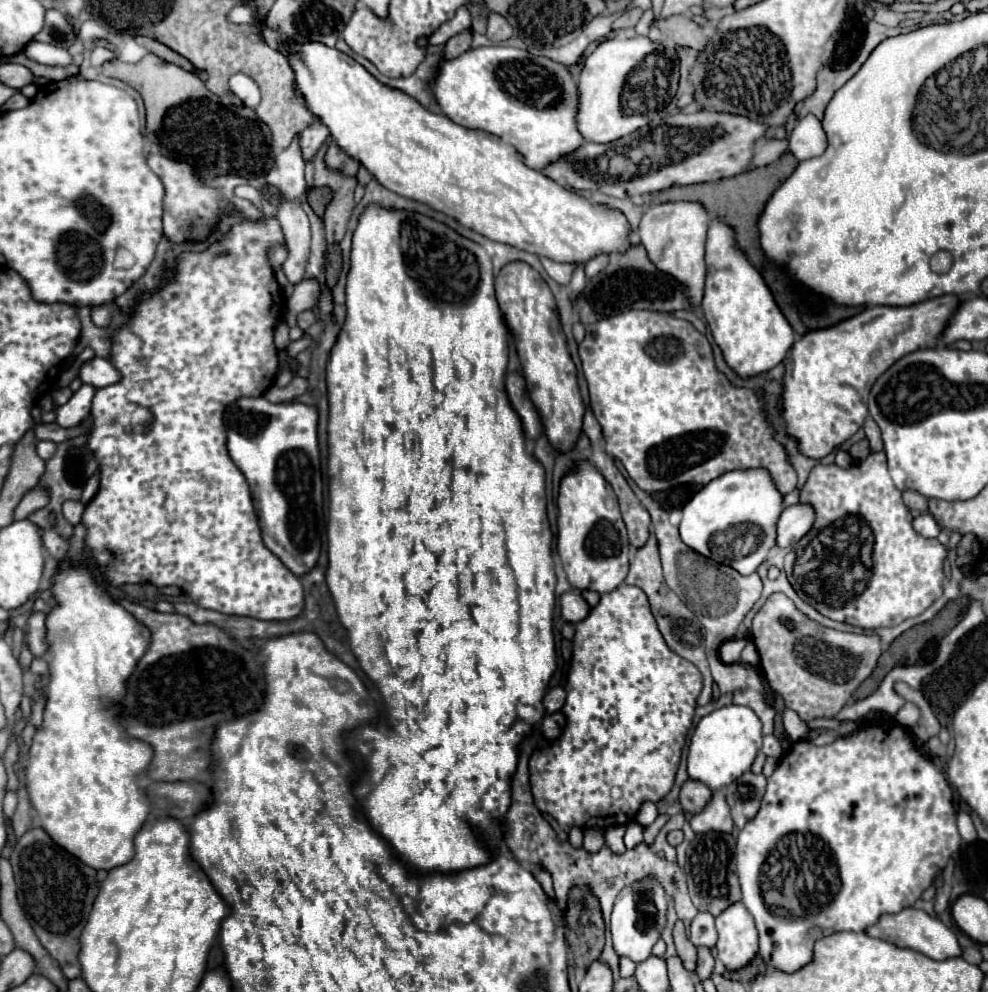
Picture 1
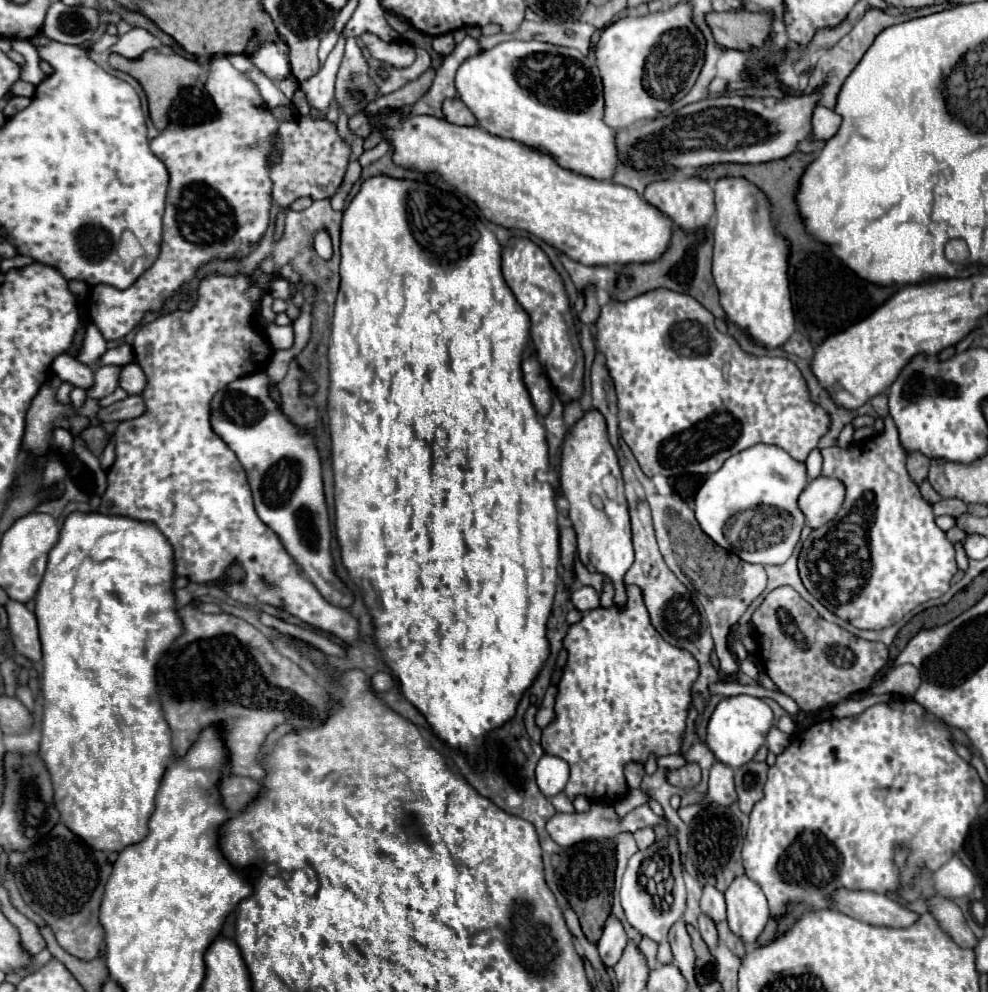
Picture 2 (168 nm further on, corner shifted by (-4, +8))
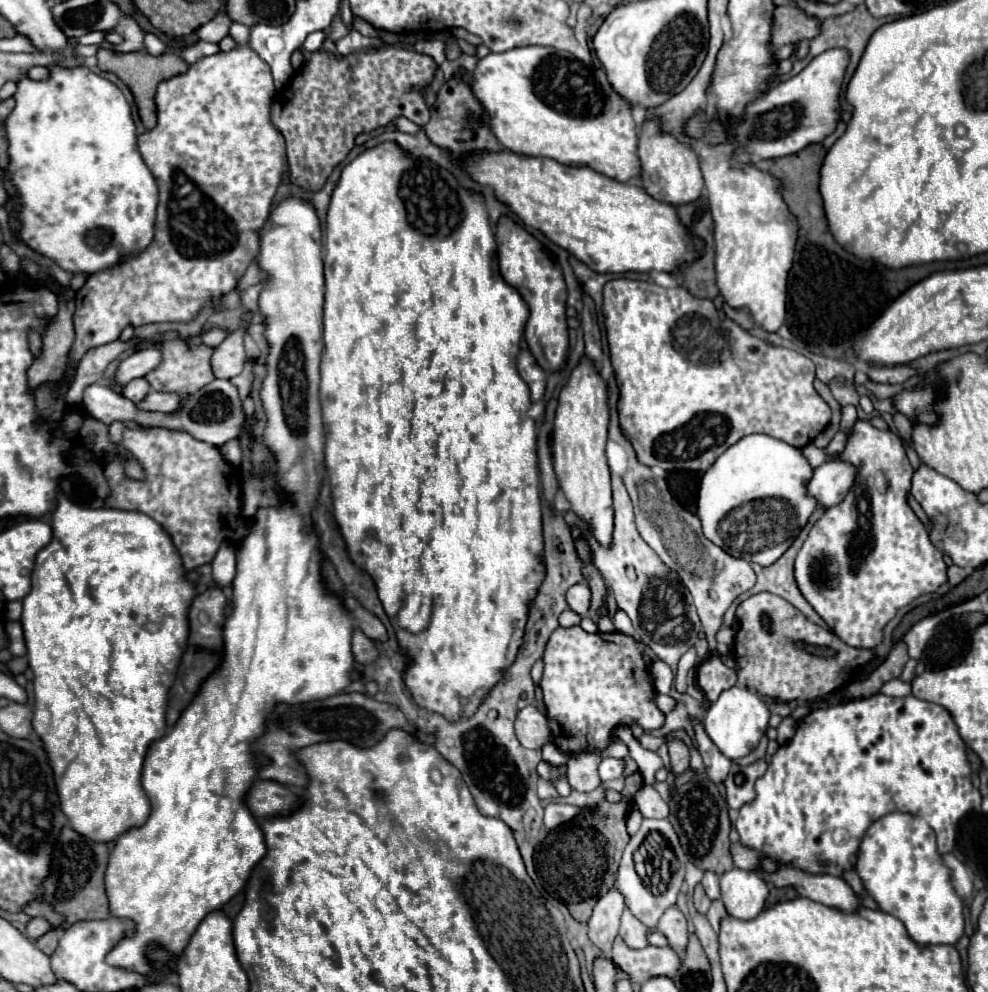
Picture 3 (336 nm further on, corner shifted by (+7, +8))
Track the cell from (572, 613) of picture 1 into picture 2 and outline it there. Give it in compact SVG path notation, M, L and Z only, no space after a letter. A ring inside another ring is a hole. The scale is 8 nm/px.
M577 586L571 592L571 602L579 612L589 612L599 606L599 594L591 586Z

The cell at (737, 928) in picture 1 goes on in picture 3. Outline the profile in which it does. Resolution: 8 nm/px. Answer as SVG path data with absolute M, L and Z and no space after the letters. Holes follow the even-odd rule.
M732 868L720 878L722 902L730 916L740 920L752 920L762 912L768 898L768 884L756 872Z

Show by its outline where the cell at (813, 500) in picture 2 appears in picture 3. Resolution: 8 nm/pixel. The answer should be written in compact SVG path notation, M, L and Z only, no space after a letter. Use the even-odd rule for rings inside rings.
M828 460L814 470L812 480L808 482L810 494L818 500L818 506L830 508L844 500L846 492L854 484L858 470L844 460Z

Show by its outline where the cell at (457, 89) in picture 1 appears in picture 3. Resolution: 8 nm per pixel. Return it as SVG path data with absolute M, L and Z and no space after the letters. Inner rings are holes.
M526 46L508 52L490 52L474 70L474 96L482 102L492 120L492 132L506 150L530 158L552 158L566 166L588 166L608 178L626 182L642 174L636 154L638 134L632 106L614 92L602 68L580 62L570 52L548 46Z

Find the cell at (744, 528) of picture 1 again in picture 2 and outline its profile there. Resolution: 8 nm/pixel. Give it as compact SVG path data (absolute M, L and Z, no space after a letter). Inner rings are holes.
M755 444L731 458L725 460L725 464L707 476L703 486L699 488L695 496L695 518L699 522L699 528L721 548L729 552L737 552L737 556L751 564L783 564L795 544L799 542L801 528L805 524L805 516L801 514L797 506L797 498L807 486L805 476L805 464L793 460L785 450L777 446L765 446Z

